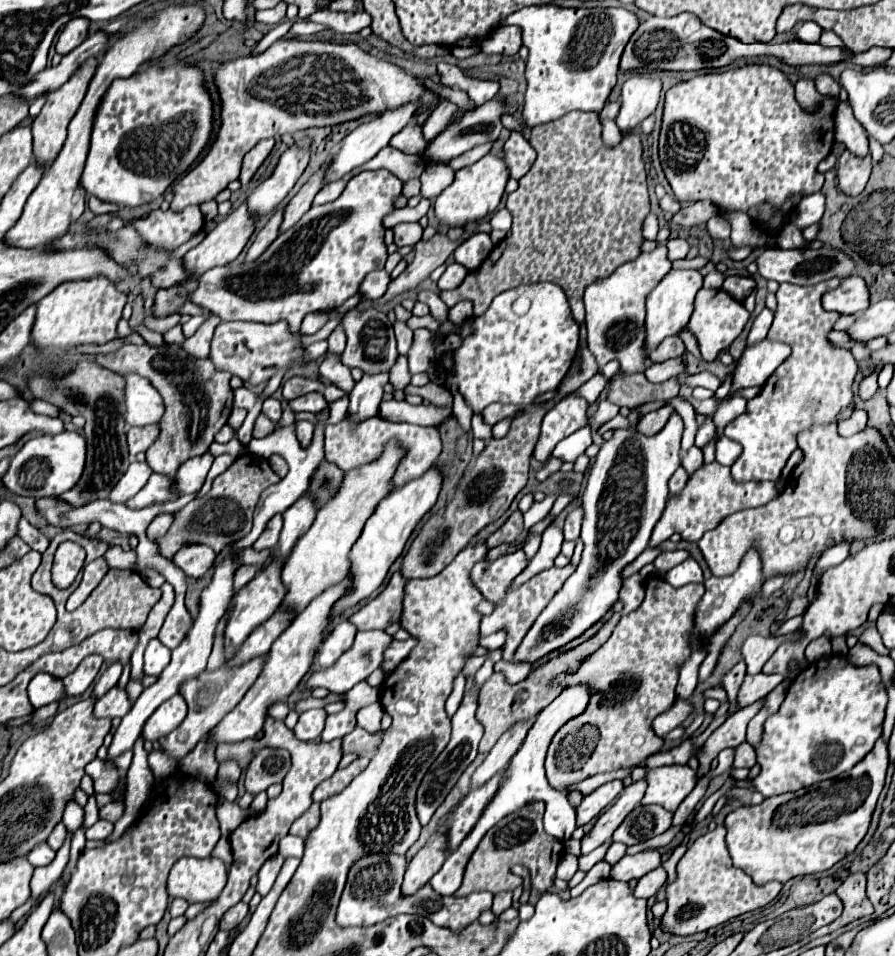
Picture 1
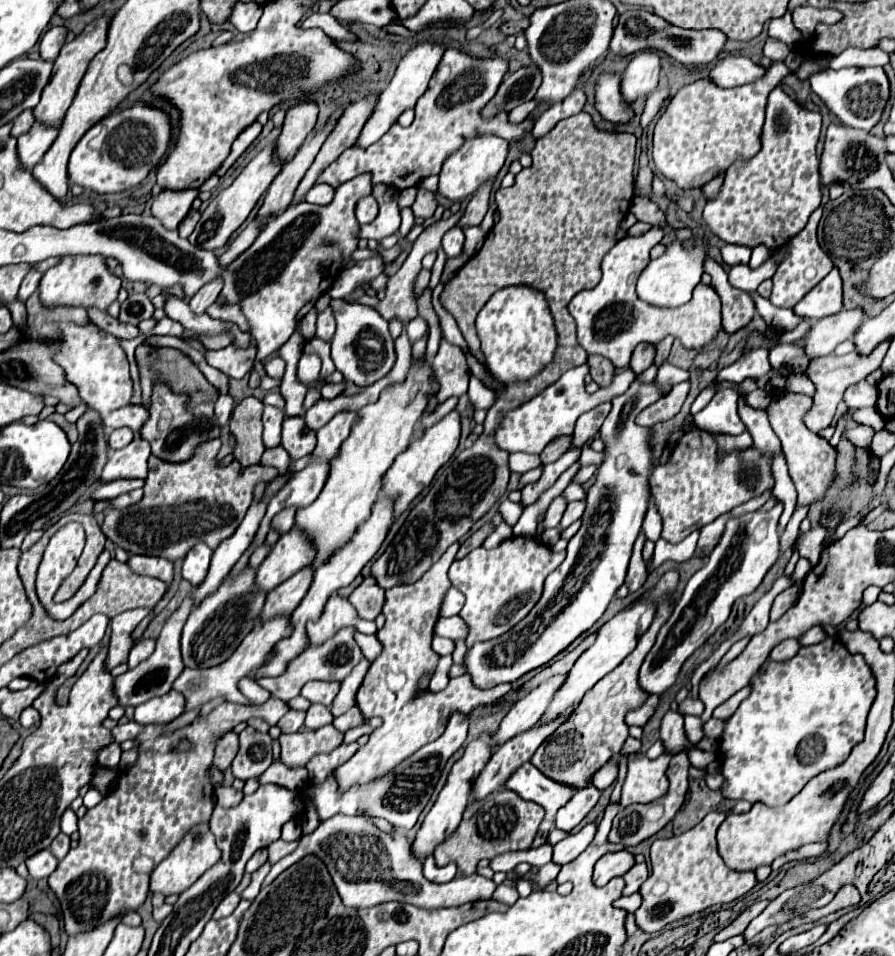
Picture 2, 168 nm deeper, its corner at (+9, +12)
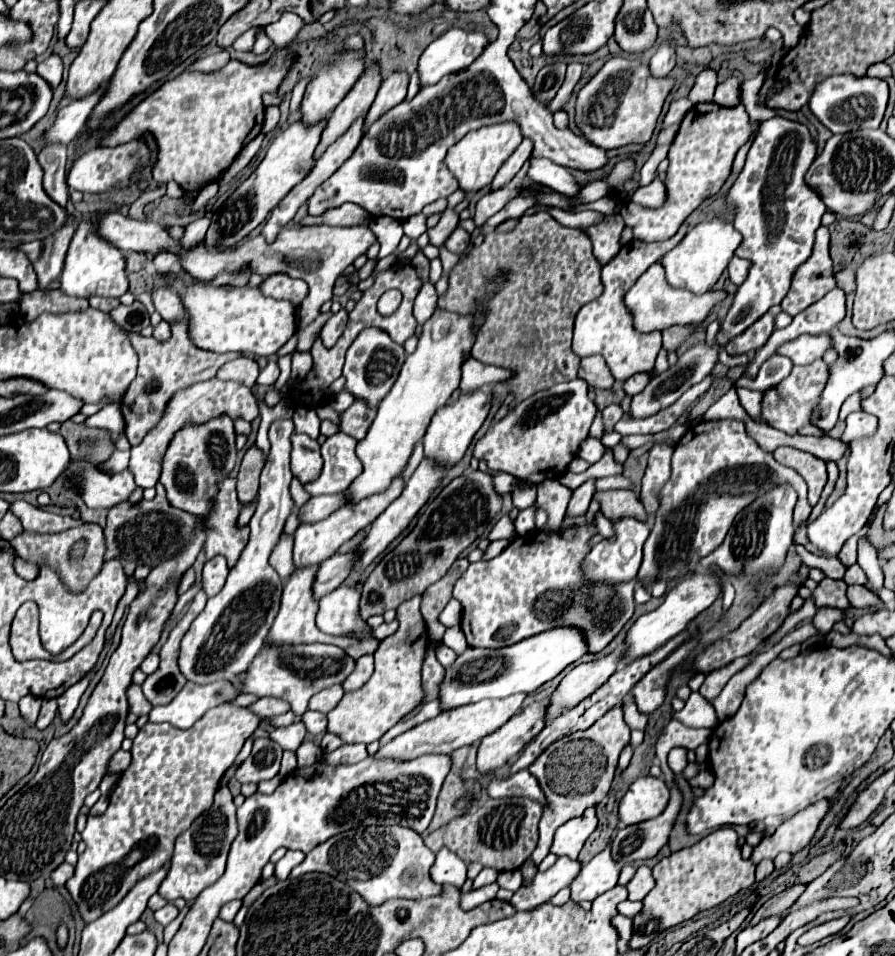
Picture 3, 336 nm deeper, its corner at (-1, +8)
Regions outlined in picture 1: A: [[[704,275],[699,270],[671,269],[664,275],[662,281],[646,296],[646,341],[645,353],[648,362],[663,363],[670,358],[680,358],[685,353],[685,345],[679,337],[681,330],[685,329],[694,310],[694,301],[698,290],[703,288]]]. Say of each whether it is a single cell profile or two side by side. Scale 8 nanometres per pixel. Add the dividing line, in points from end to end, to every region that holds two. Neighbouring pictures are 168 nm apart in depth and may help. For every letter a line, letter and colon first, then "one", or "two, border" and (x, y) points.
A: two, border (678, 335), (667, 336), (648, 354)

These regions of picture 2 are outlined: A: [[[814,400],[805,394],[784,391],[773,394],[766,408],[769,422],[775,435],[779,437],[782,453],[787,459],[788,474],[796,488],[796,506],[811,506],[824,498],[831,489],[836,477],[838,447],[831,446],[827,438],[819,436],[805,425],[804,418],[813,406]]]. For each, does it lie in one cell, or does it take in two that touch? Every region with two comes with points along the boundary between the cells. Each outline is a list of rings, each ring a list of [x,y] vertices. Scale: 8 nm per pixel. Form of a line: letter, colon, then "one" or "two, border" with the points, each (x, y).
A: one

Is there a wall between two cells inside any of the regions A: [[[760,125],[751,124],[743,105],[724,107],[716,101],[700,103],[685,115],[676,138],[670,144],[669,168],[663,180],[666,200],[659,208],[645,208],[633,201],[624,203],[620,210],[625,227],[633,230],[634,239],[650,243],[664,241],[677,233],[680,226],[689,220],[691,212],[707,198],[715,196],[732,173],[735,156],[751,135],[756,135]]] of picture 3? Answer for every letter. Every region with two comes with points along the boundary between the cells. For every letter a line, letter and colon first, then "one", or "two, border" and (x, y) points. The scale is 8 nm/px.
A: one

